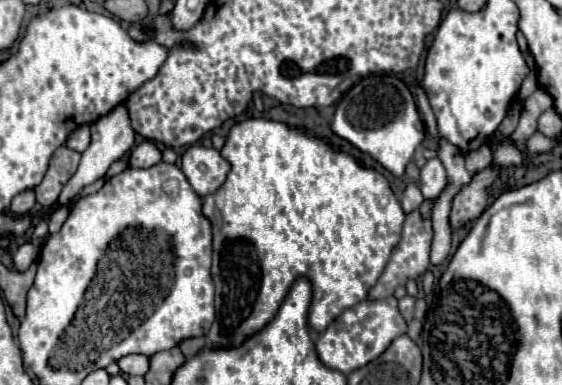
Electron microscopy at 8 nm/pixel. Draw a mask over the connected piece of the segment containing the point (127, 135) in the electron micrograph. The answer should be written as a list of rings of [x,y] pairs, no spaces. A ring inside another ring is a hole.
[[[125,103],[117,105],[115,109],[111,109],[111,113],[99,117],[99,121],[93,121],[89,127],[91,127],[91,143],[81,153],[79,169],[67,181],[67,185],[63,187],[63,191],[57,197],[55,205],[51,205],[47,211],[55,211],[59,205],[67,205],[71,201],[71,197],[75,197],[85,185],[91,185],[93,181],[97,181],[99,177],[103,177],[105,171],[111,167],[111,163],[115,163],[117,159],[121,159],[131,149],[131,145],[135,143],[135,131],[131,129],[131,119],[129,119],[129,111],[127,111],[127,105]]]

